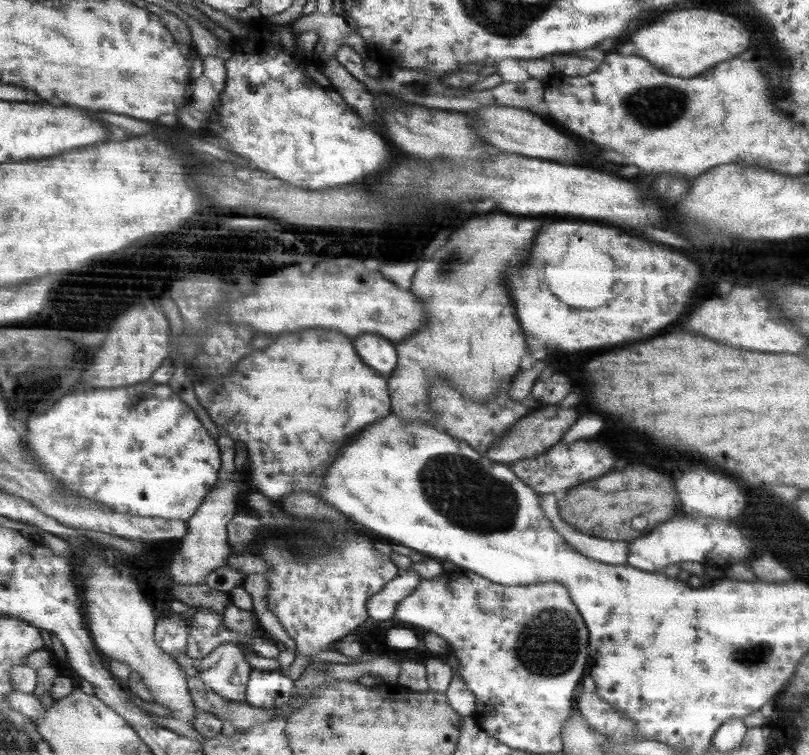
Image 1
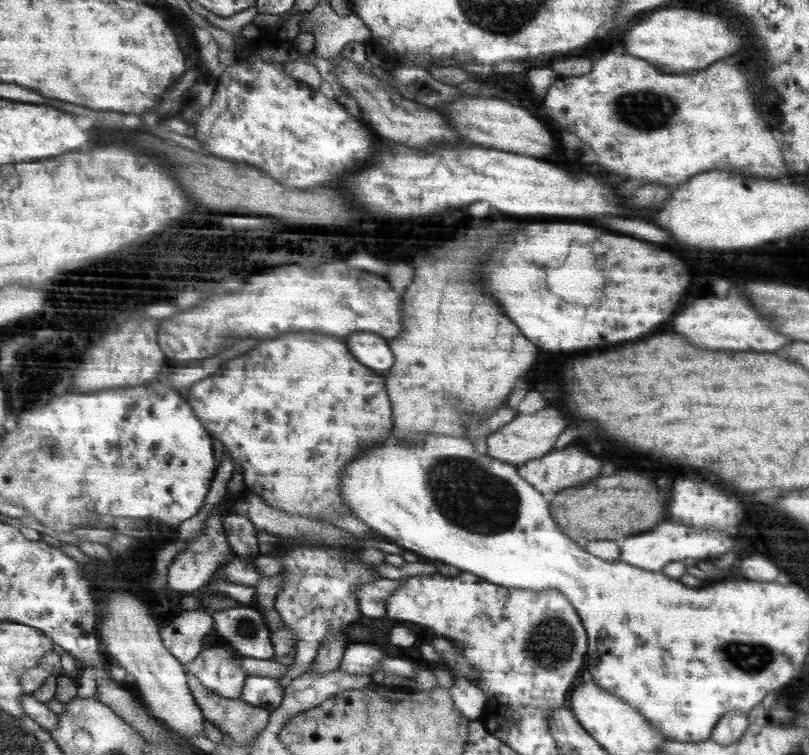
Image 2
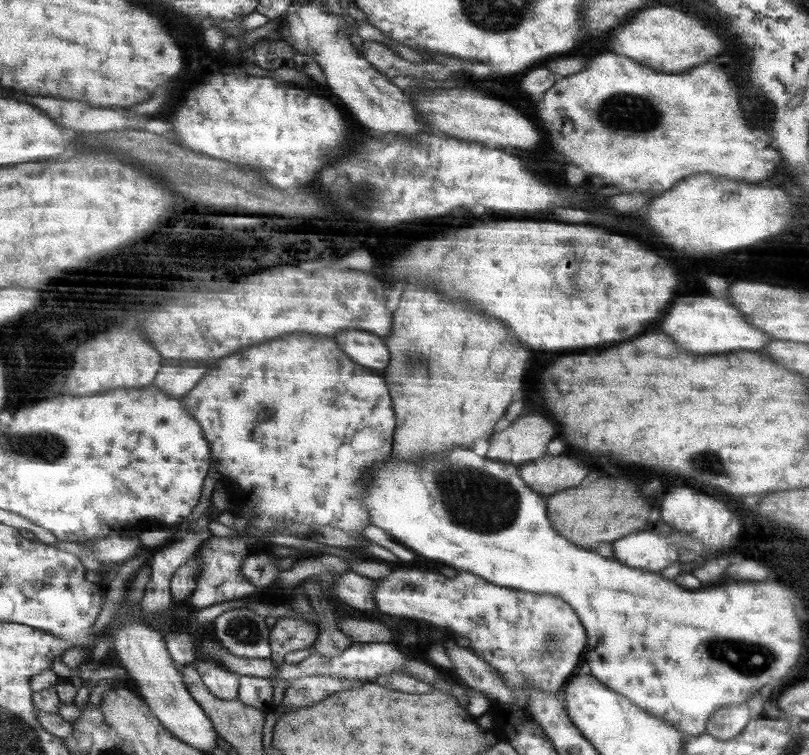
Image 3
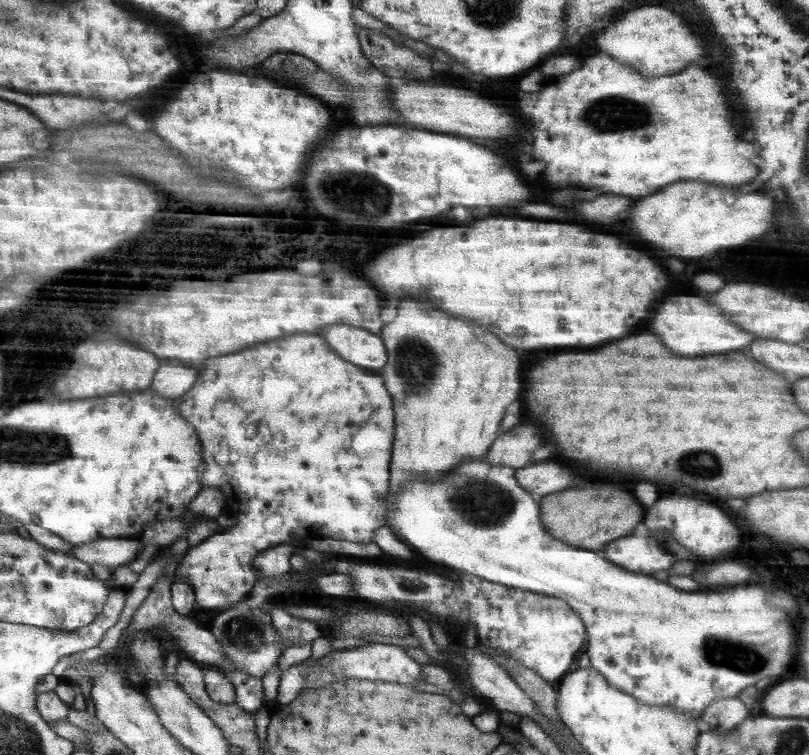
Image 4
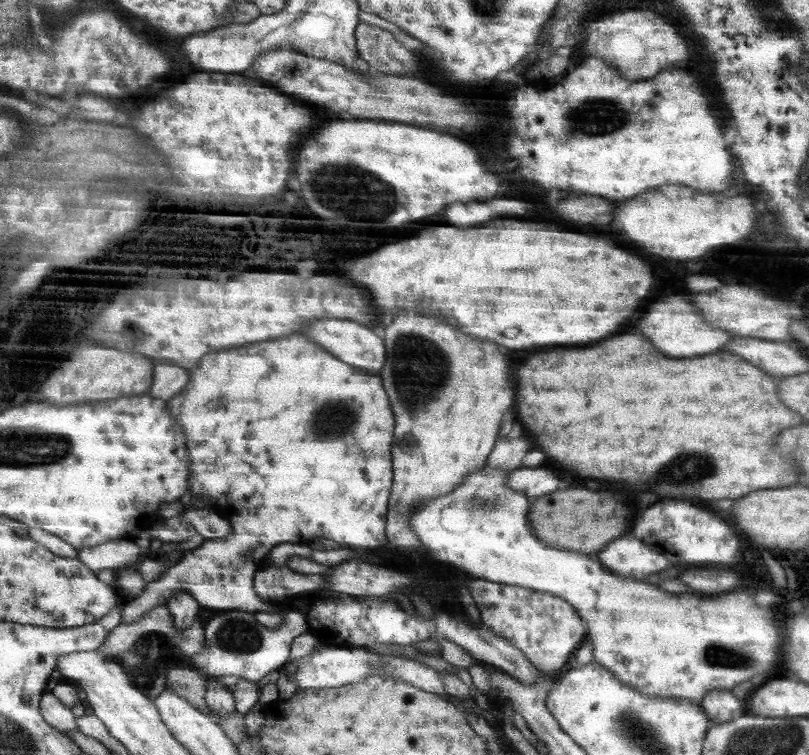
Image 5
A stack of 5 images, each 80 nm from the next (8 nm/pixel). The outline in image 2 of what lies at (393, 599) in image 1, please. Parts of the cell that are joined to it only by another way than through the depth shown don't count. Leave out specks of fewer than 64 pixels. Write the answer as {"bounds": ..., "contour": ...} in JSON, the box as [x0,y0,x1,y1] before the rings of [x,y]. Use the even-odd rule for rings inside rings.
{"bounds":[357,579,402,618],"contour":[[[379,579],[366,582],[357,590],[358,605],[367,618],[385,618],[387,616],[386,600],[393,594],[402,583],[400,580]]]}

